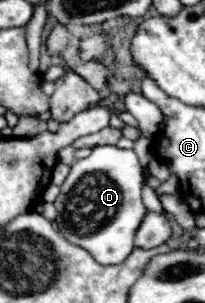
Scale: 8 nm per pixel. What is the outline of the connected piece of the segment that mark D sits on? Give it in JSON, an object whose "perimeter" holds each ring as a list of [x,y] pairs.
{"perimeter":[[[95,147],[89,157],[71,167],[55,199],[59,233],[73,245],[87,249],[101,265],[117,265],[135,249],[135,233],[145,219],[141,189],[145,173],[131,149]]]}

